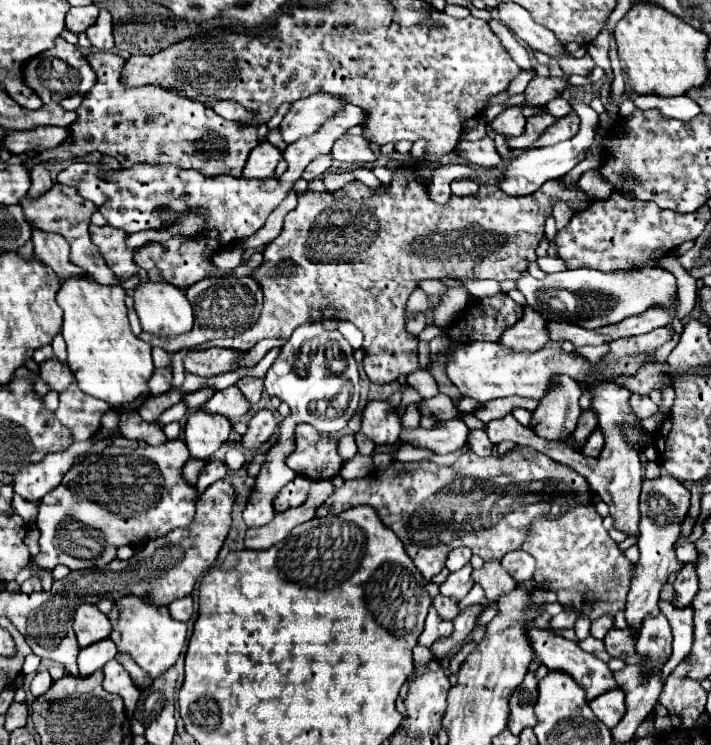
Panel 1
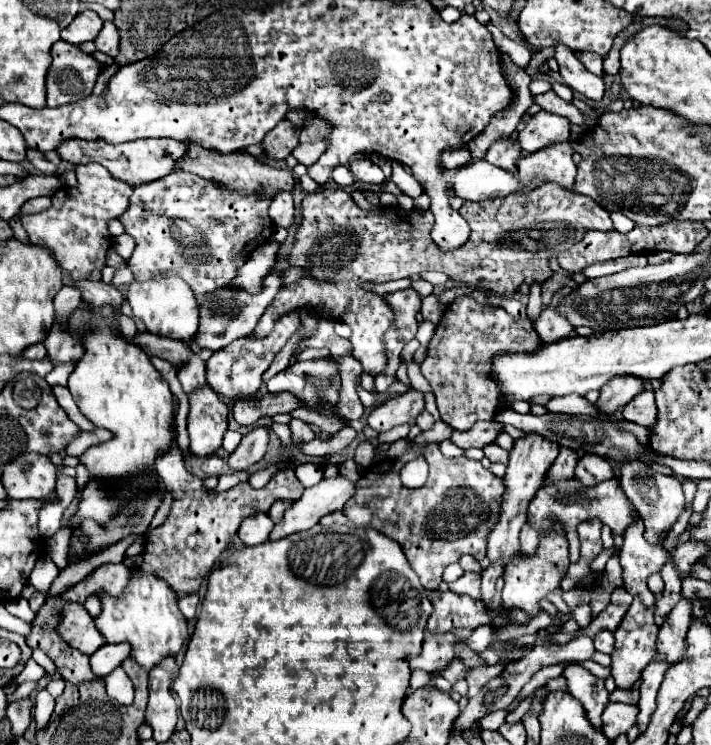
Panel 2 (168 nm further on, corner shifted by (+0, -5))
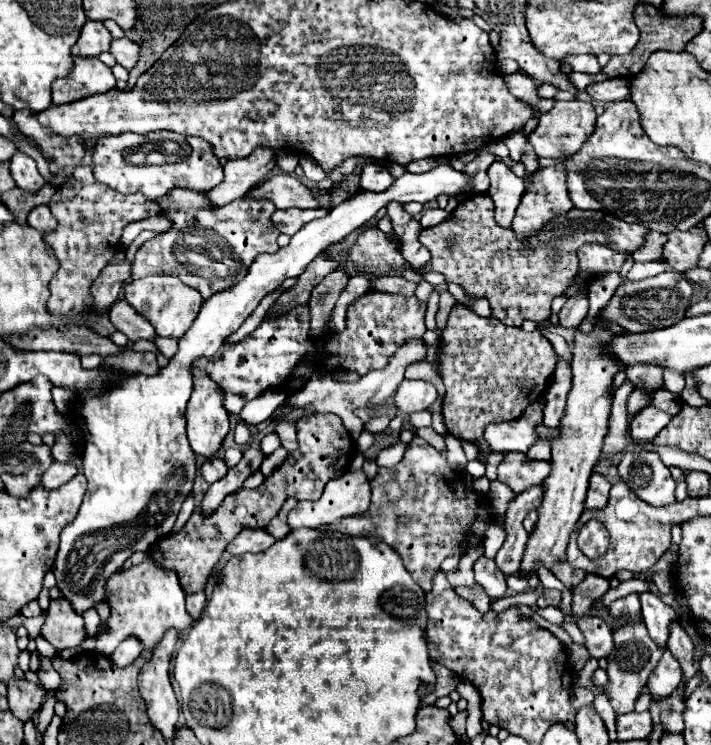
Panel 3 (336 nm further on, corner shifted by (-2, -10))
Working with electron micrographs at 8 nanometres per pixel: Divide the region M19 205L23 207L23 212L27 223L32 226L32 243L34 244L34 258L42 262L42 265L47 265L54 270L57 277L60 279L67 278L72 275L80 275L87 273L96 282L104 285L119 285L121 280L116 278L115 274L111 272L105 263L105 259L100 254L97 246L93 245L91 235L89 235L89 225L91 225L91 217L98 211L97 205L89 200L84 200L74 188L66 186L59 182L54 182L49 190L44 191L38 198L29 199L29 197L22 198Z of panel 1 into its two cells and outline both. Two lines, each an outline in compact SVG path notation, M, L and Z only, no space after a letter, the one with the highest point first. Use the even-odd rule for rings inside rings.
M54 182L49 190L44 191L38 198L22 198L19 205L23 207L23 212L27 223L32 227L38 227L40 230L62 234L70 247L70 262L79 266L88 276L91 276L96 282L104 285L119 285L121 280L116 278L105 263L105 259L100 254L97 246L93 245L91 235L89 235L89 225L91 217L98 211L97 205L89 200L84 200L74 188L66 186L59 182Z
M32 227L34 258L54 270L60 279L80 275L84 270L70 262L70 247L62 234L40 230Z

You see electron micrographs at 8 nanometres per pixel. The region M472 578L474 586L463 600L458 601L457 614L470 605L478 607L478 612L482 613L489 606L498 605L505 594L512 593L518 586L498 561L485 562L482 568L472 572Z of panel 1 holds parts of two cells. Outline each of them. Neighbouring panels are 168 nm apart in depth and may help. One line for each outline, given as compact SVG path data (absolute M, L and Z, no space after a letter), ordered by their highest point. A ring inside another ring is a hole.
M498 561L485 562L482 568L472 572L472 578L474 584L478 584L485 592L485 600L487 600L487 604L478 606L479 613L491 605L498 605L505 594L512 593L512 590L516 590L518 586L514 578L502 569Z
M474 584L471 588L467 596L463 600L458 601L457 614L461 614L470 605L478 607L480 604L487 604L485 592L483 592L482 588L478 584Z

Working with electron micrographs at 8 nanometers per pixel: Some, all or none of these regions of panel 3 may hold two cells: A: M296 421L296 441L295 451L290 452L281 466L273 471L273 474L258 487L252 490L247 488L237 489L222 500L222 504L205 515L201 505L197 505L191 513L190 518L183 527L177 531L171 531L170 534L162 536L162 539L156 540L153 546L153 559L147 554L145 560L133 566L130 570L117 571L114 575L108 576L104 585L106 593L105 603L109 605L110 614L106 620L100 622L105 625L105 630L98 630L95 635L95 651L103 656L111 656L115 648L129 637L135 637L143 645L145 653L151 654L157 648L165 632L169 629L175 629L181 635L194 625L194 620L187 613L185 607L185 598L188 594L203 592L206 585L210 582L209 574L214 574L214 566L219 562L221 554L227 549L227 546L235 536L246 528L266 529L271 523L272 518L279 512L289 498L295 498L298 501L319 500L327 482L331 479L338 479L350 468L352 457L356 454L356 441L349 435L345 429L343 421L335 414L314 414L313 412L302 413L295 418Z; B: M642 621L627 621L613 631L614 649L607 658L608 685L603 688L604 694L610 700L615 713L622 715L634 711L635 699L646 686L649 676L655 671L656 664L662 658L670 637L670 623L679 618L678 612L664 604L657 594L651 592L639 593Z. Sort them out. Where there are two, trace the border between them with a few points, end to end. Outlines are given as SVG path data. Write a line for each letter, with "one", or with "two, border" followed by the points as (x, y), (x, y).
A: two, border (152, 559), (157, 565), (171, 569), (175, 573), (181, 589), (186, 594)
B: two, border (643, 621), (647, 634), (663, 649)

